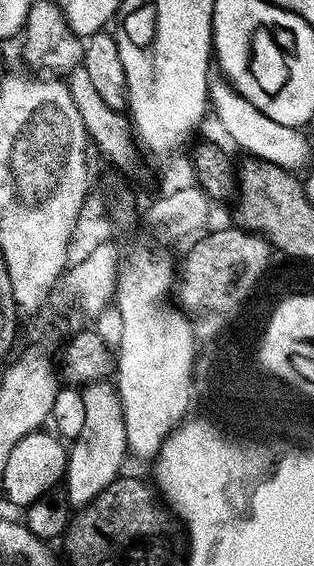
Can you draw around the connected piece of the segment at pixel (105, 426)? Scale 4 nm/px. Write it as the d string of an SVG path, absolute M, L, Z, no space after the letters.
M107 379L95 380L83 385L80 395L83 400L83 424L74 437L67 460L64 490L71 507L81 508L116 480L121 473L125 456L128 456L128 444L124 435L123 407L117 392L117 385Z

